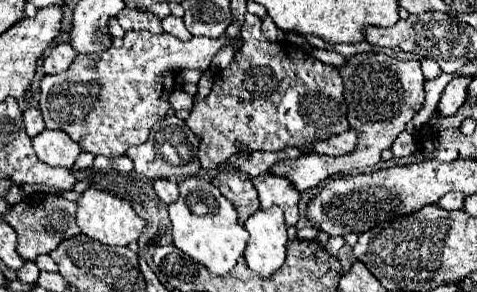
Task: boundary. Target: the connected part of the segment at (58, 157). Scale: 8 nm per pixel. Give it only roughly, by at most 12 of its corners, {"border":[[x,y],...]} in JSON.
{"border":[[43,130],[33,148],[49,166],[71,168],[81,148],[71,136]]}

